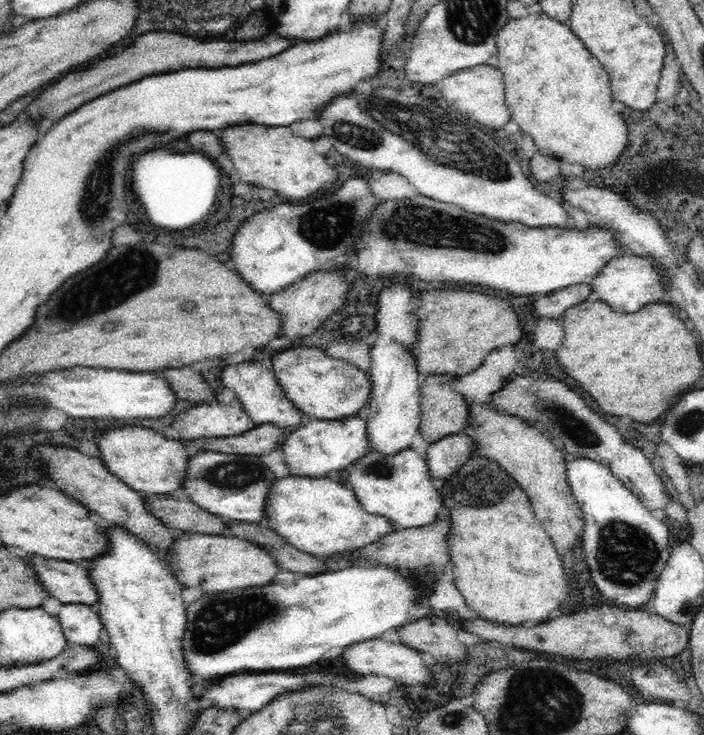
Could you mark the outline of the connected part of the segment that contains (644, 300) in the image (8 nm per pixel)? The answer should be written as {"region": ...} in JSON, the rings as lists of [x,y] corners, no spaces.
{"region":[[[630,254],[606,262],[589,282],[593,299],[608,304],[616,312],[638,312],[642,306],[663,302],[664,298],[663,278],[657,268],[650,261]]]}

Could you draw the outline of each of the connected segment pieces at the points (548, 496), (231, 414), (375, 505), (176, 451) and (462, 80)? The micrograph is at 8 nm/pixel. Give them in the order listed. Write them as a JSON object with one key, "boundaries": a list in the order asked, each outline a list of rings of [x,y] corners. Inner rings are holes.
{"boundaries":[[[[470,402],[468,412],[462,433],[478,443],[478,450],[473,454],[498,462],[498,466],[520,484],[530,499],[540,526],[548,532],[552,544],[560,548],[560,556],[572,554],[580,545],[584,519],[570,485],[564,480],[567,476],[566,460],[562,450],[558,450],[558,444],[546,438],[538,426],[524,424],[520,418],[516,418],[515,413],[508,413],[504,409],[496,410],[488,404]]],[[[208,402],[180,414],[171,427],[178,430],[179,440],[196,440],[201,437],[238,436],[256,425],[241,404],[232,408],[224,402]]],[[[411,448],[396,455],[384,456],[367,452],[357,467],[347,472],[347,486],[355,493],[366,512],[386,516],[395,527],[407,529],[436,522],[438,509],[443,505],[441,494],[433,483],[427,461]]],[[[122,423],[120,426],[122,428],[100,430],[93,439],[98,450],[97,456],[103,460],[105,467],[128,487],[148,496],[170,496],[174,490],[182,488],[182,484],[187,482],[187,468],[191,460],[183,443],[138,423]]],[[[474,66],[464,68],[443,78],[440,82],[439,96],[444,100],[440,102],[451,110],[458,110],[460,115],[468,116],[485,127],[491,128],[498,134],[502,133],[502,126],[510,120],[509,108],[505,103],[505,88],[503,74],[500,69],[493,66]]]]}

